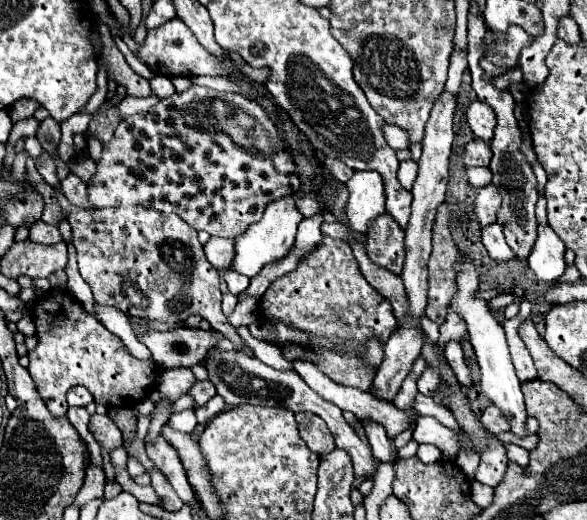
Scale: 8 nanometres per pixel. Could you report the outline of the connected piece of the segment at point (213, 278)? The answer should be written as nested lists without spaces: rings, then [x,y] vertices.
[[[61,190],[57,192],[57,200],[63,208],[69,208],[69,224],[73,228],[73,244],[77,250],[79,272],[85,282],[91,286],[95,302],[105,306],[115,306],[127,316],[151,318],[157,322],[183,322],[191,314],[199,314],[209,320],[211,328],[225,334],[231,342],[243,344],[235,328],[227,322],[221,310],[221,290],[219,290],[219,274],[205,260],[203,244],[197,240],[197,230],[191,228],[185,220],[175,213],[163,213],[141,206],[101,208],[89,212],[77,212],[77,206],[71,206]]]

